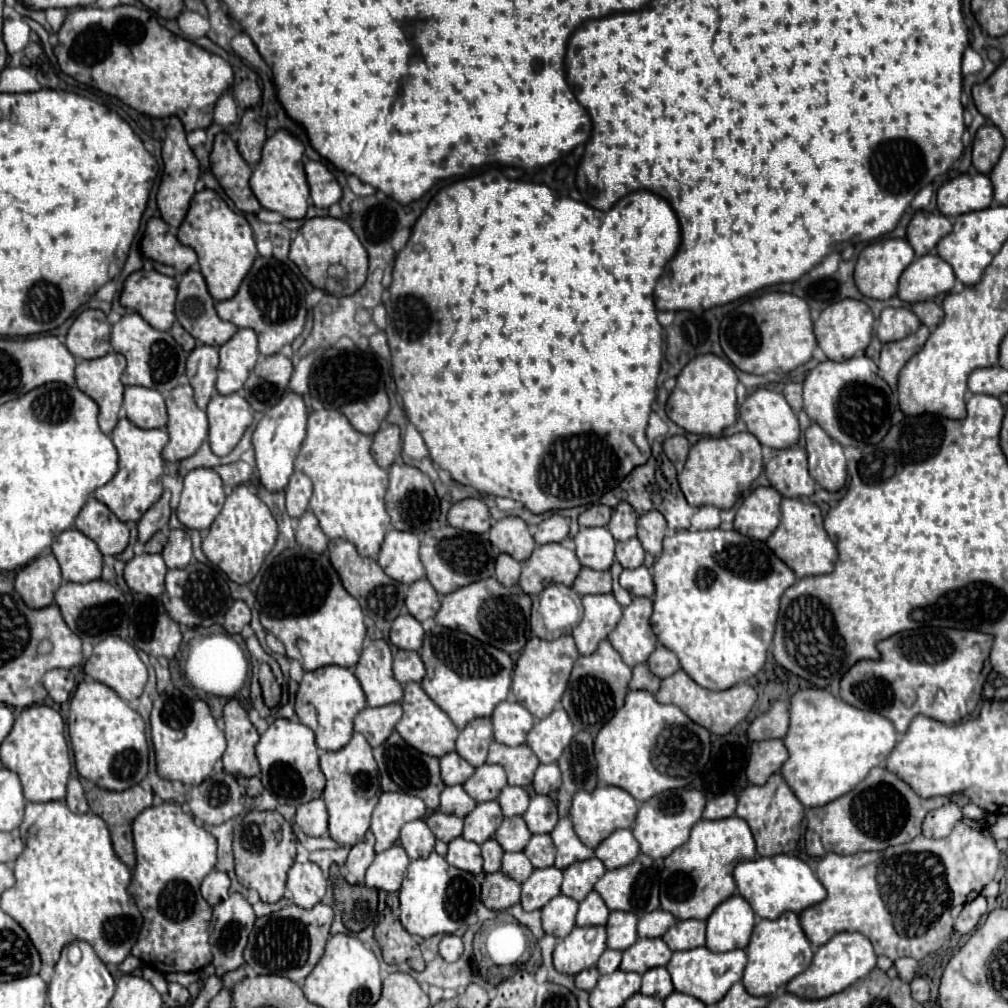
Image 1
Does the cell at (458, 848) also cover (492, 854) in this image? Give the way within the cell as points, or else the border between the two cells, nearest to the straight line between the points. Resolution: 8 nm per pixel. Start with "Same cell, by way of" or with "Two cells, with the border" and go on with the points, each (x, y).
Two cells, with the border (481, 845), (482, 857), (484, 860), (483, 874)

